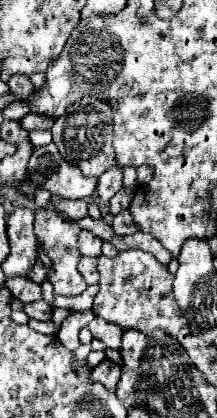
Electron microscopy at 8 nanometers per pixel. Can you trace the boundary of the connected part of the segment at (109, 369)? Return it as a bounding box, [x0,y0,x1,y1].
[90,360,120,390]

